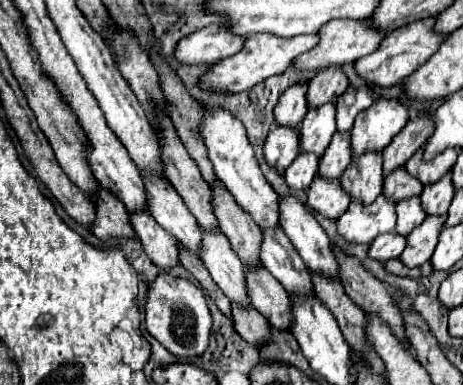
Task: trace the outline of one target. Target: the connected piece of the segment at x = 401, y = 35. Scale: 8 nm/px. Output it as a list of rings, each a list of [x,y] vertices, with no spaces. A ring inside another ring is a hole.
[[[435,16],[431,18],[423,18],[417,22],[411,22],[407,26],[401,26],[393,32],[389,32],[389,36],[381,42],[381,46],[373,52],[367,54],[365,58],[357,60],[357,74],[361,78],[365,78],[367,84],[375,84],[375,86],[393,86],[401,80],[405,80],[413,70],[417,70],[421,64],[425,64],[435,52],[437,48],[445,42],[445,34],[437,34],[433,30],[435,26]]]

